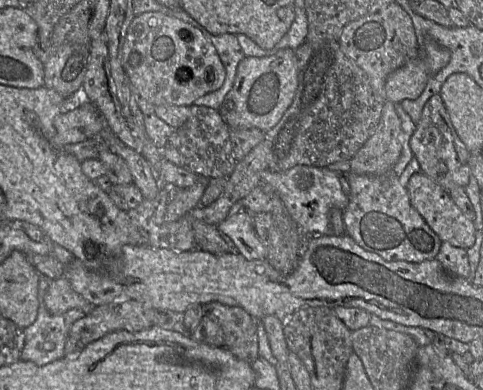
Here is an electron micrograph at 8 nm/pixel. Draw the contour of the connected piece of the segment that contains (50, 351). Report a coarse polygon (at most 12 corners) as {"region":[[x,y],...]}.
{"region":[[39,276],[38,314],[23,329],[21,359],[39,366],[64,357],[78,308],[50,314]]}

